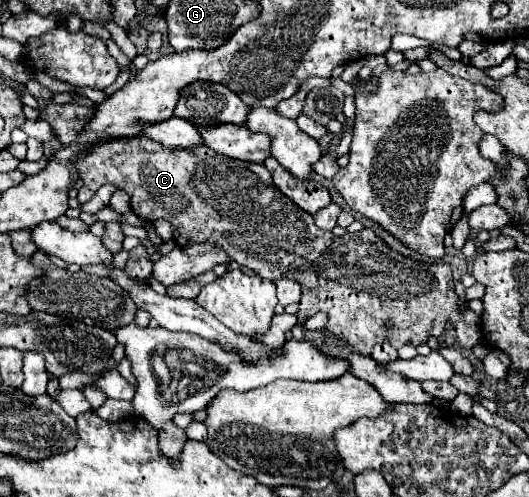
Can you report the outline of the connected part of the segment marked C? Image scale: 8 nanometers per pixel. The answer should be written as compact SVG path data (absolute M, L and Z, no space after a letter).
M134 137L116 141L112 139L92 147L86 155L78 155L76 167L84 181L84 187L78 195L80 203L90 201L104 183L112 183L130 195L132 211L142 221L170 221L178 247L206 241L218 243L232 257L232 261L256 271L256 275L262 279L276 281L280 277L290 277L298 281L302 287L298 324L302 324L310 315L324 311L330 317L326 329L346 339L362 355L370 355L372 347L382 341L390 341L394 349L400 349L406 343L418 347L422 343L428 343L430 337L440 337L448 321L454 323L460 347L472 349L482 341L480 315L468 309L466 303L454 293L452 267L448 263L426 265L406 259L386 247L370 229L336 237L314 227L312 215L296 207L284 193L274 187L272 175L262 163L230 159L216 151L210 151L206 145L198 147L198 151L182 151L174 147L162 147L148 137Z

